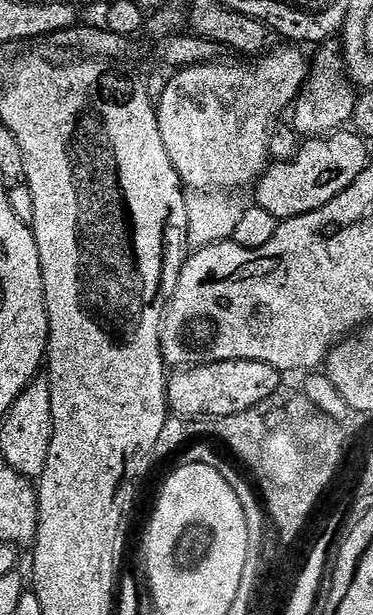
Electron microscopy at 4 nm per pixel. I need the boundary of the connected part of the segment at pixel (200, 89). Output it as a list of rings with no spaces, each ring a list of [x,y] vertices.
[[[274,48],[253,64],[246,64],[250,66],[225,66],[224,63],[219,60],[177,71],[156,102],[164,148],[168,148],[168,156],[182,177],[183,187],[194,192],[242,192],[238,190],[253,187],[271,161],[270,131],[285,115],[282,113],[291,109],[306,85],[308,58],[298,50]]]

